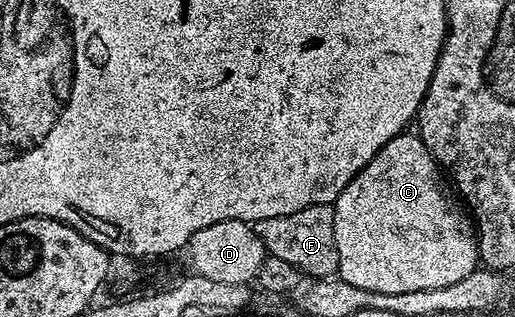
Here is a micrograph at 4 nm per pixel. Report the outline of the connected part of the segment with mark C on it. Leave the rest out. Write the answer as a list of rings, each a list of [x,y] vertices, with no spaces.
[[[401,134],[390,138],[390,142],[386,142],[386,146],[382,146],[382,150],[378,150],[378,154],[374,154],[374,158],[370,158],[368,165],[345,186],[342,194],[338,194],[336,203],[332,205],[334,246],[338,246],[338,266],[340,267],[339,279],[350,282],[350,286],[362,286],[362,290],[374,290],[378,294],[406,294],[406,290],[430,290],[438,286],[451,286],[453,282],[466,278],[466,274],[476,271],[480,258],[480,249],[476,243],[476,229],[469,213],[465,211],[461,201],[454,195],[445,173],[437,164],[436,159],[432,157],[429,148],[420,141],[419,135],[408,135]]]

